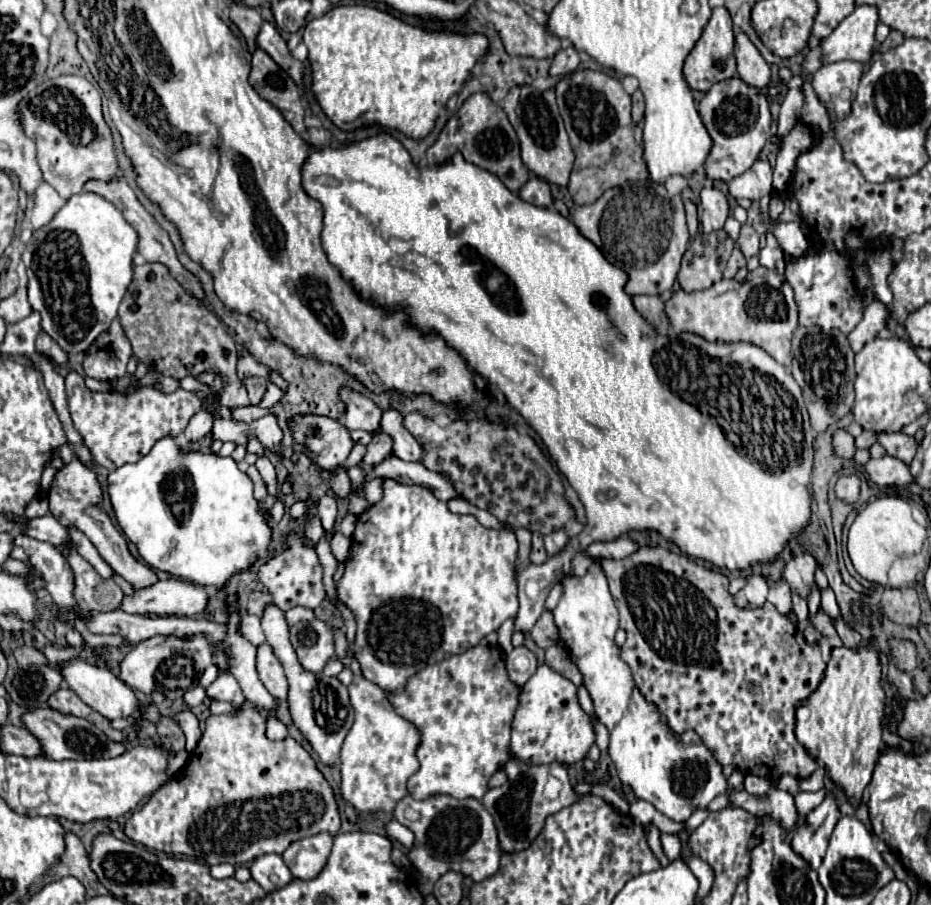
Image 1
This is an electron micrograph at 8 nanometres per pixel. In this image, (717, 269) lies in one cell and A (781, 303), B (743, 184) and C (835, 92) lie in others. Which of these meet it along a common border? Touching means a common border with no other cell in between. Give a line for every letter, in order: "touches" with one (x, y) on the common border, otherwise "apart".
A: touches (699, 290)
B: apart
C: apart

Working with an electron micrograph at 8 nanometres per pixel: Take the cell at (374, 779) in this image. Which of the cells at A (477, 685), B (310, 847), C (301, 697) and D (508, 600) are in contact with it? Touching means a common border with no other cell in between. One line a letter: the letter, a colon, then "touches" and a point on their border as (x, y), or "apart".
A: touches (420, 739)
B: apart
C: touches (350, 727)
D: touches (371, 682)

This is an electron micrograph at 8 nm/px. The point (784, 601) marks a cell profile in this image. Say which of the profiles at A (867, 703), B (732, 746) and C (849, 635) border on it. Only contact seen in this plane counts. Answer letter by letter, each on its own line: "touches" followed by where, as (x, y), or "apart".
A: apart
B: touches (778, 611)
C: apart

